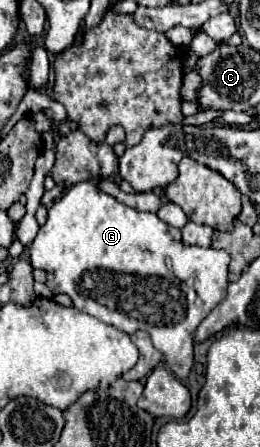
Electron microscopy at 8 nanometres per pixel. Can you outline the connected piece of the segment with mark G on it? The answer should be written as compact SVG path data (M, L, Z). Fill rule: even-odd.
M82 181L72 185L48 209L48 221L30 245L30 263L48 275L48 289L68 295L78 311L86 311L128 335L136 329L148 331L154 347L164 355L166 365L176 377L184 379L194 365L194 331L226 295L230 257L222 249L184 247L180 231L158 219L156 213L140 213L126 207L112 195L100 191L94 181ZM172 271L190 271L190 279L178 279Z

